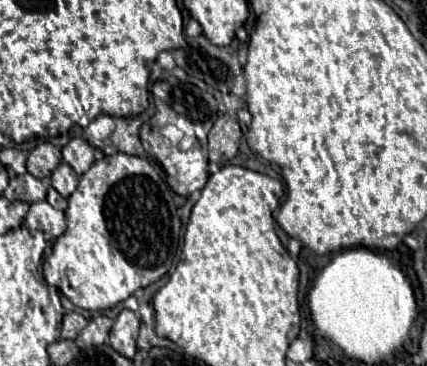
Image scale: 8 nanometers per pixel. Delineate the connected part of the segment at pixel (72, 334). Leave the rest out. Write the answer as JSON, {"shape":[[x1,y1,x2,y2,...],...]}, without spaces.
{"shape":[[67,313,63,317,63,327,61,327,61,337,63,339,75,339,87,325,87,319,79,313]]}

